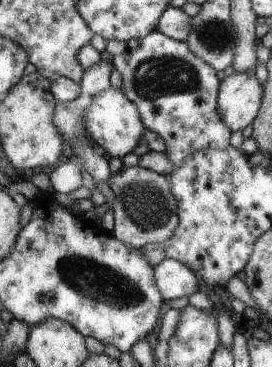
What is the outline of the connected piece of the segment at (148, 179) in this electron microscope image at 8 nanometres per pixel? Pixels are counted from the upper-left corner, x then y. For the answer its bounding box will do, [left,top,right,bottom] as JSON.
[107,164,179,248]

